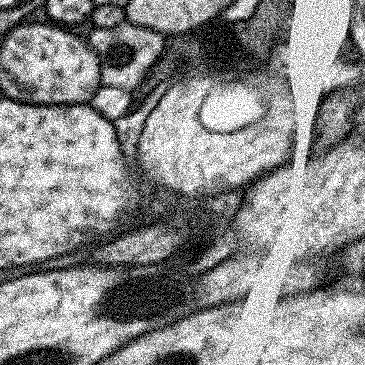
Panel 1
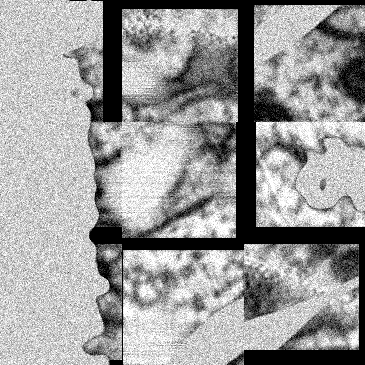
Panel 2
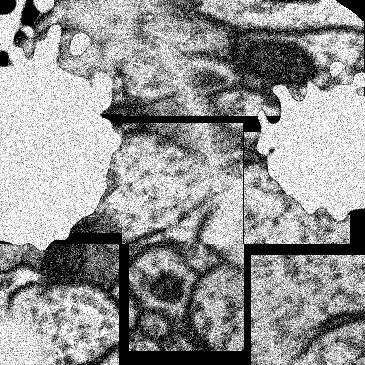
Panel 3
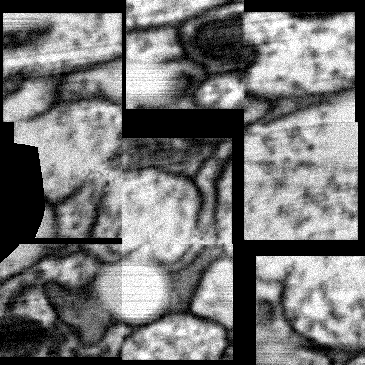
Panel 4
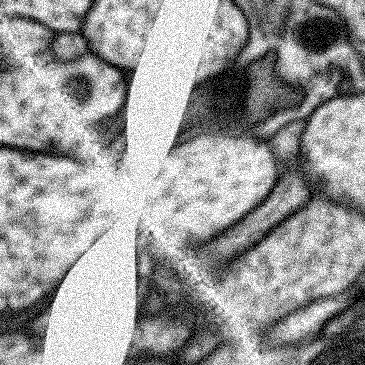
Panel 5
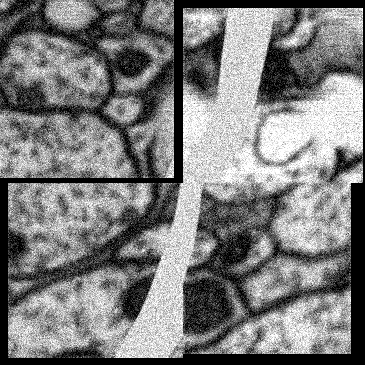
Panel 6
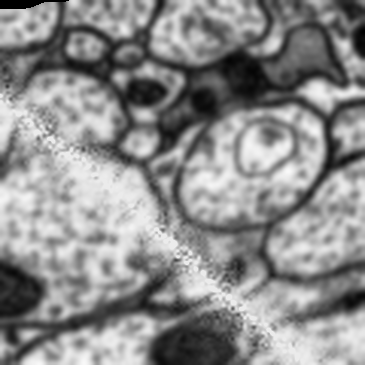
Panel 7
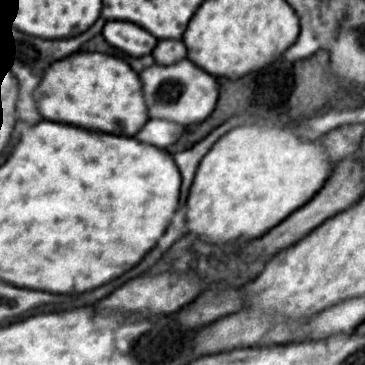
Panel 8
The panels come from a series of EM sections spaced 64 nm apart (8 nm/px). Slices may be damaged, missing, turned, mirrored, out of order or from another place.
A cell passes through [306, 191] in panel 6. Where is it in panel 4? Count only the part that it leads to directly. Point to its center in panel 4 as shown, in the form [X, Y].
[81, 127]

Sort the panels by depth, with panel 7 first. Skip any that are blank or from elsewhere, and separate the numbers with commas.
7, 6, 1, 4, 3, 2, 8, 5

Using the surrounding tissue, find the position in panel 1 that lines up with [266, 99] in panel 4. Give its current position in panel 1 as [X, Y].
[83, 268]

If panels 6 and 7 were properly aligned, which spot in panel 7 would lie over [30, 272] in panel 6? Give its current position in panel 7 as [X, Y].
[38, 320]

